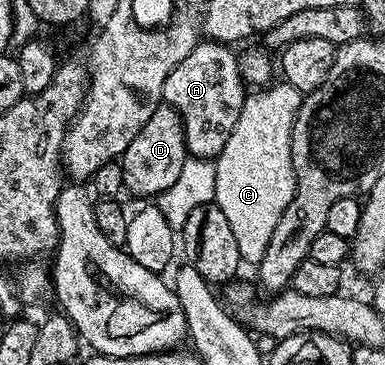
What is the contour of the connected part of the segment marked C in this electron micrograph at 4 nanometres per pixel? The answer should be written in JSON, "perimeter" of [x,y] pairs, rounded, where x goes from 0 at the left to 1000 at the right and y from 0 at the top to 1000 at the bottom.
{"perimeter":[[[717,227],[642,258],[623,321],[556,447],[556,553],[592,595],[592,616],[603,616],[603,641],[613,647],[613,682],[623,682],[639,726],[668,726],[681,712],[696,660],[706,660],[706,627],[717,627],[717,605],[727,605],[764,537],[753,367],[790,260],[756,227]]]}

